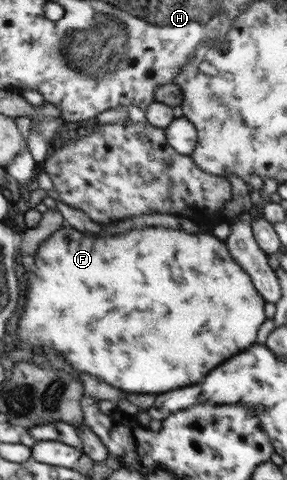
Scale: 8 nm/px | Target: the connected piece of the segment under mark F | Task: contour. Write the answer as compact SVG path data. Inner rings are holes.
M65 224L38 246L34 257L36 274L41 279L35 281L28 273L27 303L23 308L25 311L21 316L22 319L19 319L20 330L17 335L24 343L38 346L46 352L55 348L63 353L65 360L77 371L92 374L101 382L107 382L124 393L135 394L159 394L159 392L169 392L195 385L195 382L201 382L201 378L205 378L215 366L223 364L231 357L250 349L251 344L255 344L259 326L268 319L263 314L265 302L254 287L251 277L230 255L225 241L215 237L212 232L203 233L193 230L193 234L189 232L185 234L179 230L165 230L165 228L143 228L143 230L133 230L127 234L119 233L119 236L107 235L101 231L100 235L81 232Z

